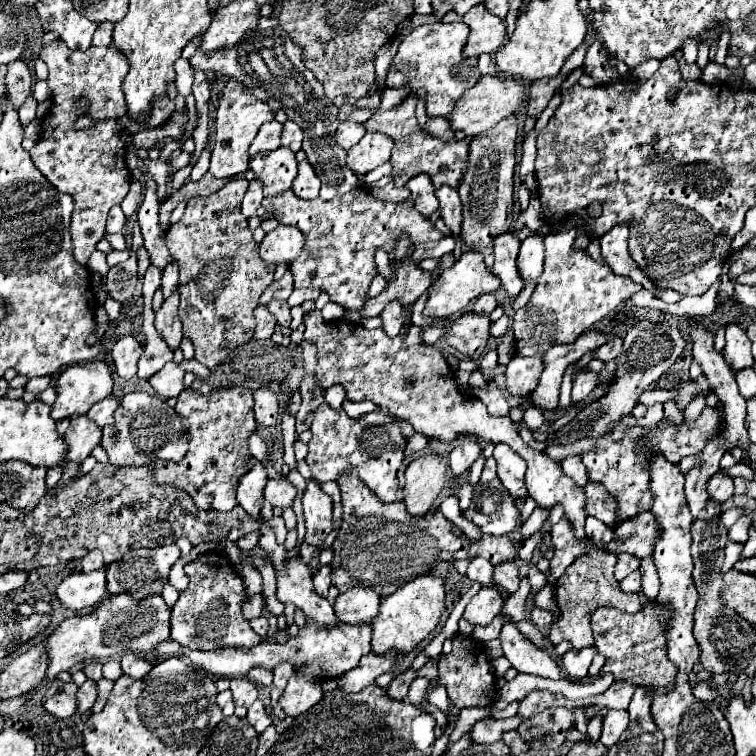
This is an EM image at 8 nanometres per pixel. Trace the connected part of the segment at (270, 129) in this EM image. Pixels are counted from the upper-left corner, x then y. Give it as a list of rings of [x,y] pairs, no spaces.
[[[279,121],[263,123],[257,137],[255,137],[255,141],[249,147],[249,155],[279,149],[281,147],[281,131],[283,131],[283,125]]]

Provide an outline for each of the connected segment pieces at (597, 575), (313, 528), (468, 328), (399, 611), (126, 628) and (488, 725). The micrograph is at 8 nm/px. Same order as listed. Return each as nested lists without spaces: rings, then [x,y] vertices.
[[[591,547],[587,555],[581,555],[573,565],[565,569],[565,573],[555,583],[555,597],[559,605],[561,619],[551,625],[549,641],[553,645],[561,643],[563,639],[571,641],[573,649],[581,649],[593,643],[593,631],[591,631],[591,613],[599,607],[615,607],[625,613],[637,613],[641,609],[641,601],[637,593],[623,593],[619,583],[613,577],[615,569],[615,555]]]
[[[315,481],[307,483],[303,493],[303,517],[307,535],[305,541],[315,547],[323,547],[327,535],[335,529],[333,527],[333,501],[325,495]]]
[[[469,312],[456,319],[445,333],[445,339],[451,347],[461,351],[465,357],[477,361],[489,339],[489,317]]]
[[[421,575],[405,583],[401,589],[397,589],[393,595],[381,601],[379,615],[371,623],[373,629],[371,651],[375,655],[385,655],[389,651],[397,651],[399,655],[411,653],[437,627],[443,609],[445,609],[445,591],[441,579]]]
[[[125,593],[111,595],[97,609],[87,615],[75,615],[65,619],[49,637],[49,669],[47,681],[53,681],[57,673],[69,671],[73,665],[87,665],[97,661],[107,661],[109,657],[121,655],[123,651],[151,651],[159,641],[169,639],[169,607],[165,605],[161,593],[145,597],[143,601],[131,601]]]
[[[491,717],[481,719],[481,721],[477,721],[477,723],[473,725],[473,729],[469,731],[471,741],[473,741],[473,743],[495,743],[495,741],[499,739],[497,733],[499,733],[499,731],[505,733],[505,731],[517,727],[517,725],[519,725],[517,721],[519,721],[517,717],[515,717],[515,719],[507,719],[507,721],[493,721]]]

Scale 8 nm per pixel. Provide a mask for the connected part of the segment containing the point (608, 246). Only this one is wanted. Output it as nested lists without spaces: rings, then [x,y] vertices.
[[[615,225],[607,233],[607,239],[601,239],[603,259],[613,269],[613,273],[627,275],[635,283],[643,285],[645,289],[661,289],[661,287],[655,287],[655,283],[649,281],[647,275],[643,275],[643,271],[639,269],[639,265],[635,265],[635,261],[631,261],[631,255],[627,251],[627,231],[629,231],[627,225]]]

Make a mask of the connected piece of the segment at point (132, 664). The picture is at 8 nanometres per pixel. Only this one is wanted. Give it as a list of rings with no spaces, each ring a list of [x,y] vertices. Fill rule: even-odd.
[[[123,653],[121,667],[123,667],[125,675],[129,675],[133,679],[141,679],[141,677],[145,677],[153,669],[153,663],[147,661],[147,659],[143,659],[137,653]]]

